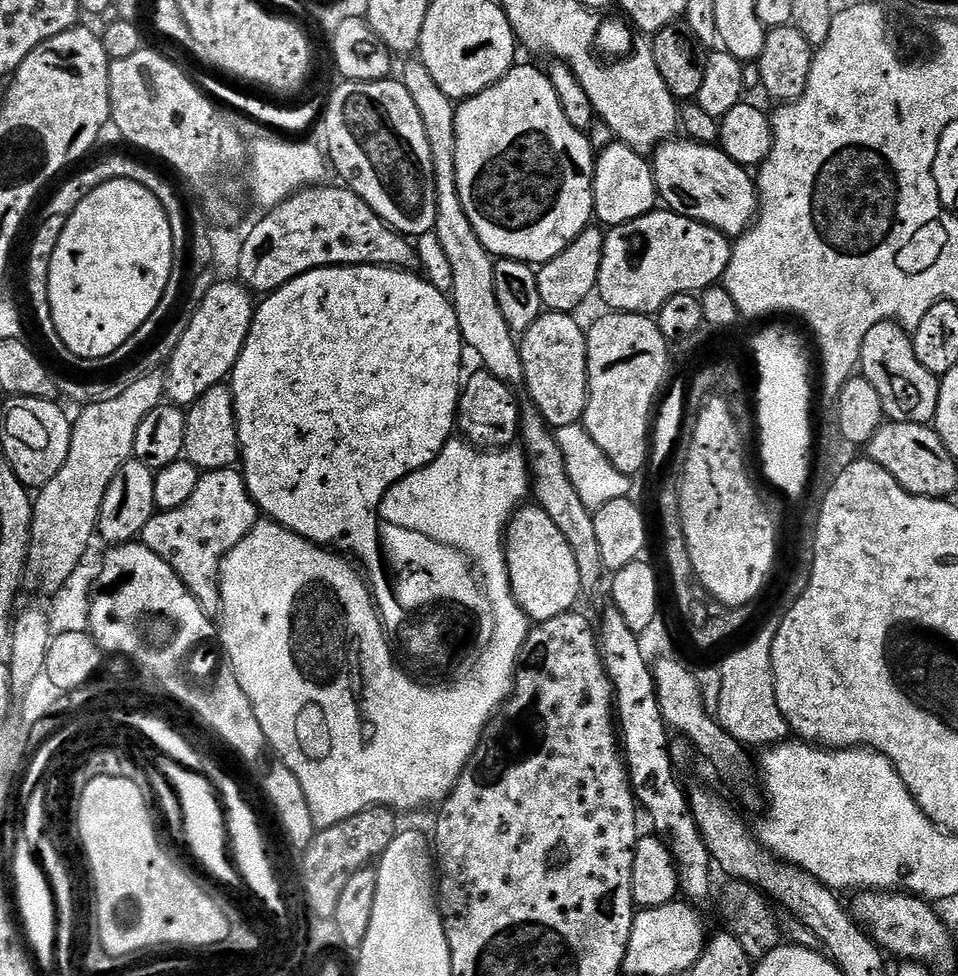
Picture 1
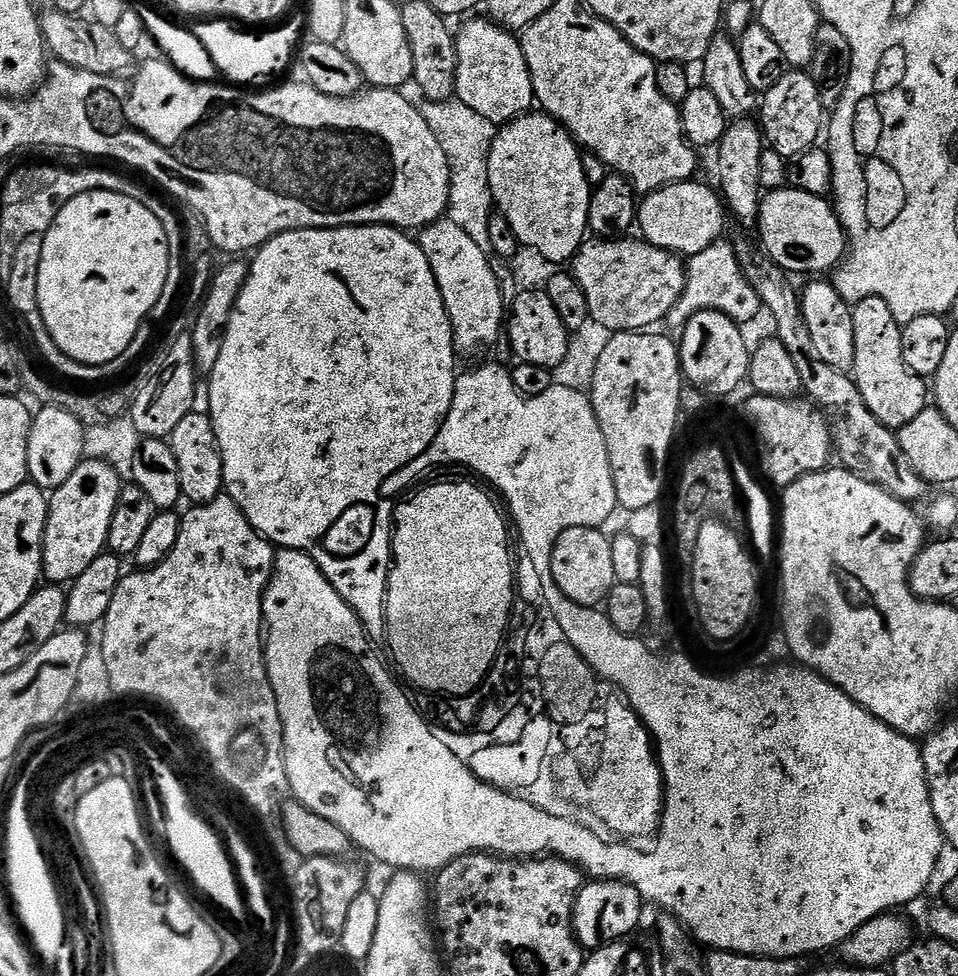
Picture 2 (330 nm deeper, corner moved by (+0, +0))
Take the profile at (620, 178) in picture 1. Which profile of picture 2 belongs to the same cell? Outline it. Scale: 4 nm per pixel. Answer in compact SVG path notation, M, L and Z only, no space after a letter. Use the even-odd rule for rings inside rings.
M695 179L667 184L649 192L638 204L638 232L649 244L675 252L684 258L697 256L721 239L726 205L715 187L696 184Z

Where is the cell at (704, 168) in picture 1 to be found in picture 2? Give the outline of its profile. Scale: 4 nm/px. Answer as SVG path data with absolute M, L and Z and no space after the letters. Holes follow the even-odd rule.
M791 186L769 191L761 199L758 235L763 251L768 253L768 257L779 268L789 274L831 273L840 267L850 248L850 241L835 207L823 196L815 196L806 190L798 190Z

